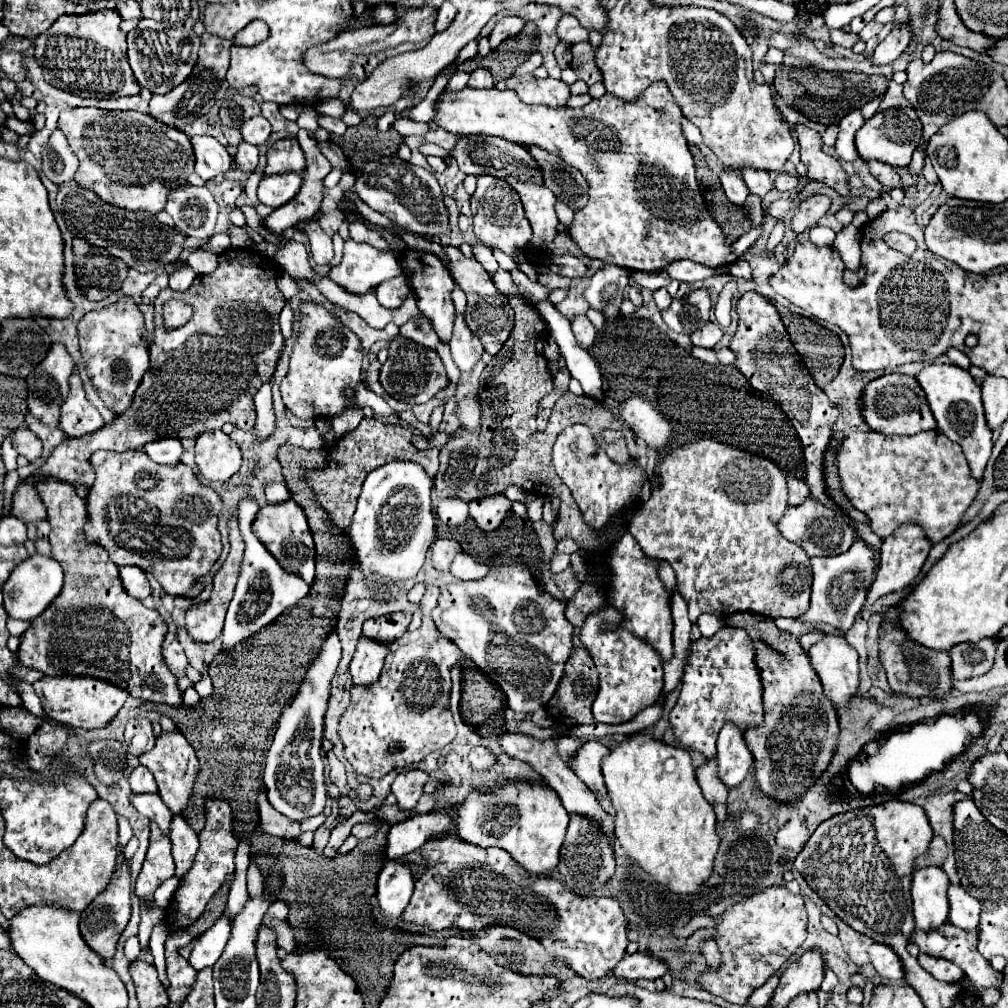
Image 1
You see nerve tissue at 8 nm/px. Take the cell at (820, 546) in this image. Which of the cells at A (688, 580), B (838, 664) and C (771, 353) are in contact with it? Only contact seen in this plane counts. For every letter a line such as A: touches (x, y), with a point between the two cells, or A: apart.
A: touches (787, 538)
B: apart
C: touches (832, 509)

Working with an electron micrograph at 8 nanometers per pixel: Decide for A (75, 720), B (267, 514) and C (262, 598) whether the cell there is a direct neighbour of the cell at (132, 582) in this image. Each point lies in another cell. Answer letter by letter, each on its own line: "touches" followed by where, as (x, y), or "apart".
A: apart
B: apart
C: apart

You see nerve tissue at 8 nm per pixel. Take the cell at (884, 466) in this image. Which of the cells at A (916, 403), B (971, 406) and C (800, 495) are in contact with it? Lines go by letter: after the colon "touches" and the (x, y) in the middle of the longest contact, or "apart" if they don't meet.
A: touches (902, 434)
B: touches (962, 451)
C: apart

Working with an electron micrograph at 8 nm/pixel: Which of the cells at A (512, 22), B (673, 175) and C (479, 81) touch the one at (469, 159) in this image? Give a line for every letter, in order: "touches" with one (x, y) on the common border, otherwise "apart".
A: apart
B: touches (495, 136)
C: apart

